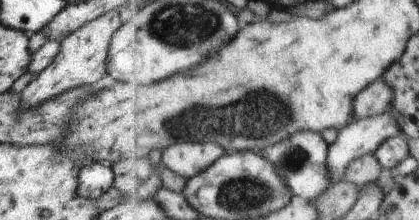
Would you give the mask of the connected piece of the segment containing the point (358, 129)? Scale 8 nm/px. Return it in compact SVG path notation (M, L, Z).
M394 107L385 114L352 121L346 127L340 128L339 138L329 151L332 184L347 179L346 171L355 159L376 153L388 138L400 136L402 133L403 127Z

